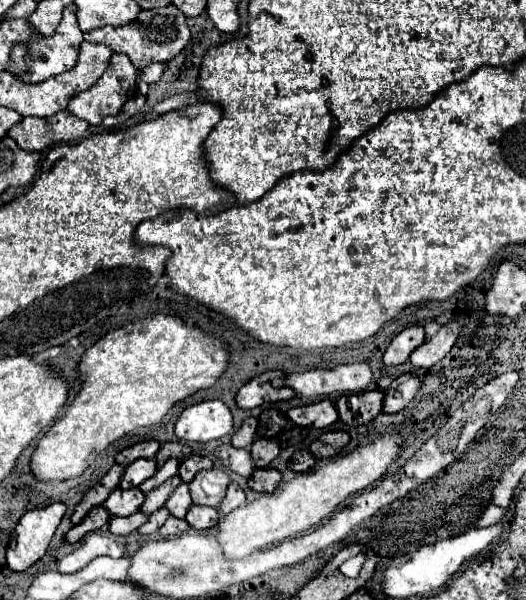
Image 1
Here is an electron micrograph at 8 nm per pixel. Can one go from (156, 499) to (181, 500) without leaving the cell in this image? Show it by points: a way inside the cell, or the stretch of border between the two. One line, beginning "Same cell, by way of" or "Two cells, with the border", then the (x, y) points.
Two cells, with the border (165, 507), (165, 502), (167, 502), (169, 496), (171, 496), (171, 494), (182, 484), (182, 482)

